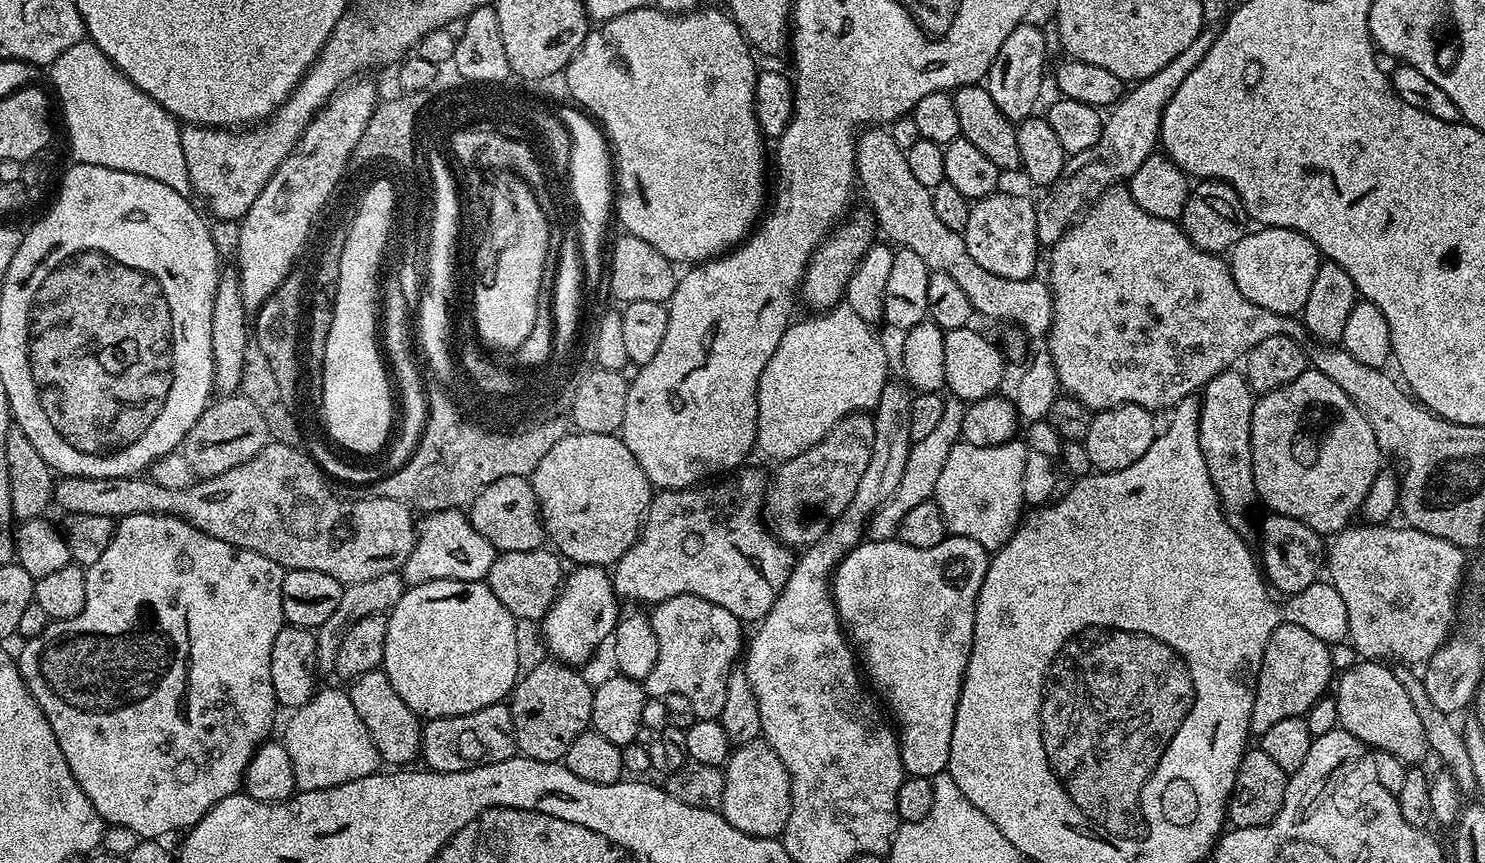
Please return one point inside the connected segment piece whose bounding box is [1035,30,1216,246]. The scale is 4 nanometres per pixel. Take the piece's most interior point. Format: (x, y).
(1131, 132)

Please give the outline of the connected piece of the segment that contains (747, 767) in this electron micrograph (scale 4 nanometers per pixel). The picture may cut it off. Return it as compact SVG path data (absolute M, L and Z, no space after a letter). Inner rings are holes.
M761 738L739 745L729 755L728 763L723 765L723 769L724 789L718 811L721 816L726 818L726 822L730 822L730 826L734 826L734 830L742 830L742 834L771 840L783 837L786 822L790 822L792 813L792 783L786 766L782 766L782 758L778 758L778 754L774 754L771 746Z

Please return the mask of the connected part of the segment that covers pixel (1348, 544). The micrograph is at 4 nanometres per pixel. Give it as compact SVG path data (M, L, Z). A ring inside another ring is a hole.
M1361 524L1362 526L1349 526L1340 533L1337 533L1331 539L1326 552L1326 572L1328 580L1334 585L1346 605L1349 620L1349 641L1355 647L1357 655L1364 660L1380 662L1383 660L1391 660L1404 664L1420 664L1427 663L1427 660L1445 643L1449 636L1453 635L1454 627L1452 623L1456 620L1456 595L1460 592L1460 579L1464 576L1464 556L1465 549L1459 548L1454 542L1446 542L1440 537L1420 532L1417 529L1409 526L1401 526L1402 528L1394 527L1394 524L1387 525L1369 525Z

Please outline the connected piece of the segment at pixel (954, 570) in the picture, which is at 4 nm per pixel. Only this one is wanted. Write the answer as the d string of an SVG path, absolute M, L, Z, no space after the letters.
M951 534L938 542L938 546L930 546L930 550L906 546L898 539L865 539L842 557L832 573L830 591L836 603L836 616L866 669L867 679L869 676L873 686L884 692L889 710L896 715L894 724L898 729L900 757L909 777L935 778L948 767L954 714L972 653L976 603L989 559L990 552L978 542Z

